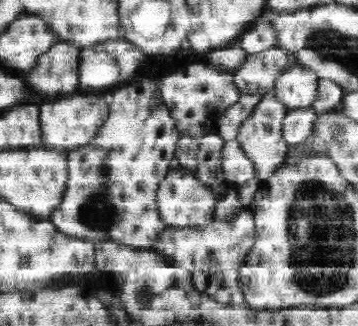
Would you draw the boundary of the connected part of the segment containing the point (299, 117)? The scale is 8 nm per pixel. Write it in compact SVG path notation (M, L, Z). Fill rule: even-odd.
M311 106L289 110L283 120L283 139L289 145L300 144L313 132L318 117Z

